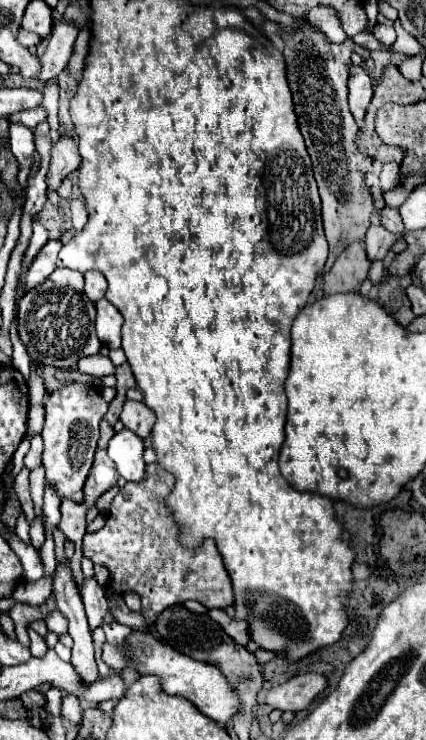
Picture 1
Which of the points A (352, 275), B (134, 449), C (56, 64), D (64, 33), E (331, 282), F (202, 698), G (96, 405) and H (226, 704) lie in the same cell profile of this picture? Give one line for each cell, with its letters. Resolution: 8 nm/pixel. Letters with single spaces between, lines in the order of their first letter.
A E
B
C D
F H
G

